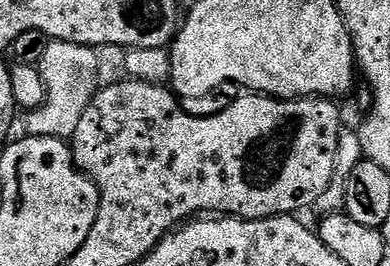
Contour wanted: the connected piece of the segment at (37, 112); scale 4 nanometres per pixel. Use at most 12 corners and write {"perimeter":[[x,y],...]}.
{"perimeter":[[50,41],[29,136],[73,137],[97,93],[91,46]]}

